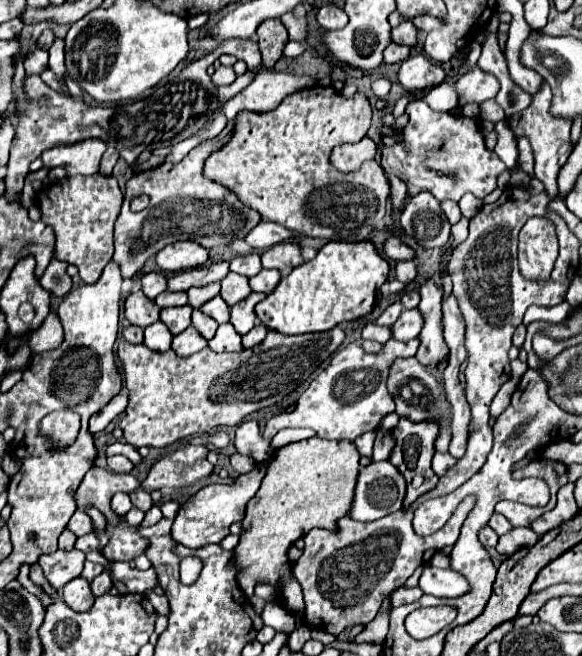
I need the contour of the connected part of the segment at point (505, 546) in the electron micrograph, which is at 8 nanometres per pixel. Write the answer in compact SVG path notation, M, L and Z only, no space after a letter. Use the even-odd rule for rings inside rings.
M513 528L507 534L503 534L497 542L497 552L511 556L521 548L531 548L537 542L537 534L531 528Z

